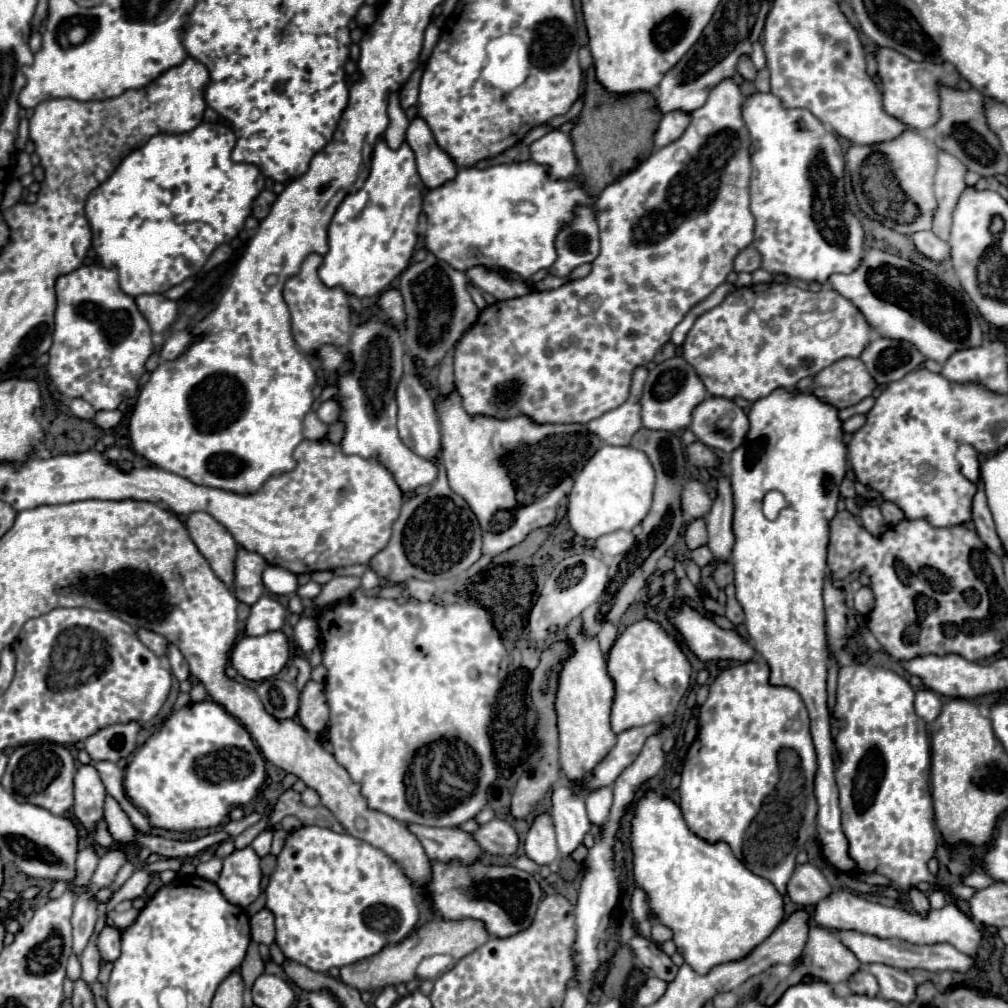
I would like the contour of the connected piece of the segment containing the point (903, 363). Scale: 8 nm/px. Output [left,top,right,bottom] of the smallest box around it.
[860,338,926,384]

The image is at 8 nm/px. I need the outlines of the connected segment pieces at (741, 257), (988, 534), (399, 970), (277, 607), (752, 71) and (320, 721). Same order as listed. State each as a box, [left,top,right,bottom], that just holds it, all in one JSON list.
[[734,250,760,272],[972,484,1006,556],[340,918,488,990],[244,596,286,636],[738,56,758,82],[298,680,328,734]]

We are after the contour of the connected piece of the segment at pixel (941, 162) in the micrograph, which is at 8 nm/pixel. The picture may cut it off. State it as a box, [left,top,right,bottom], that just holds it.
[932,152,966,240]

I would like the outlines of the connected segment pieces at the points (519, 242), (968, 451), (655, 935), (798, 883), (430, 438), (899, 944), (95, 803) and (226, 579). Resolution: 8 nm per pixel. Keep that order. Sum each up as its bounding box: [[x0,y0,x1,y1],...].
[[422,160,588,278],[956,444,980,482],[652,922,672,942],[788,864,834,908],[396,372,440,464],[840,932,974,972],[74,764,106,830],[186,512,238,590]]

